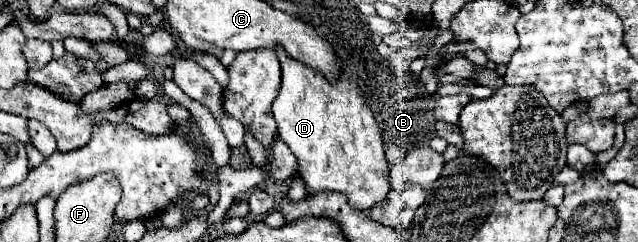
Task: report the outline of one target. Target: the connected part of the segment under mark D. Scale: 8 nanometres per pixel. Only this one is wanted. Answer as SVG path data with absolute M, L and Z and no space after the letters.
M275 49L281 63L281 87L273 101L277 135L297 157L297 173L305 181L307 195L319 191L339 191L353 209L367 211L389 193L389 173L383 153L383 139L373 113L357 83L343 73L333 85L323 81L307 65Z

